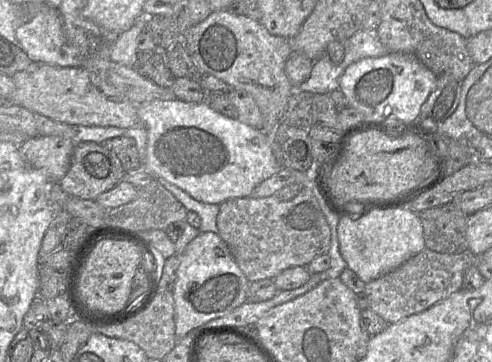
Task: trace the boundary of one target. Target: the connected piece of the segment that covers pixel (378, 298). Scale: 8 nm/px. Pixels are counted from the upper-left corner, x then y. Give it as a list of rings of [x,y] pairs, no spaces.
[[[425,248],[396,270],[365,285],[364,293],[369,300],[368,309],[388,324],[421,313],[463,289],[464,275],[468,268],[475,264],[476,257],[469,250],[459,254],[445,254]]]

